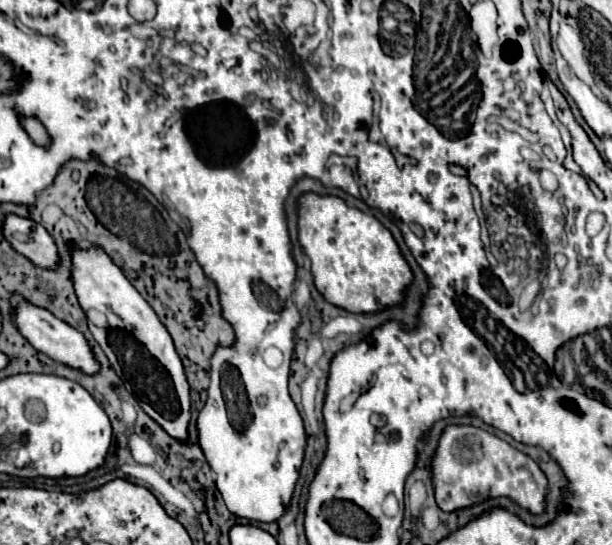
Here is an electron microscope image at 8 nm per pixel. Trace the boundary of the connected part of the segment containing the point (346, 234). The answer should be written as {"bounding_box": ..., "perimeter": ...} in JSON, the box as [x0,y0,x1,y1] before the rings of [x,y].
{"bounding_box":[297,193,413,313],"perimeter":[[[303,193],[297,199],[297,231],[303,253],[311,259],[311,273],[317,291],[333,305],[351,313],[371,313],[383,307],[397,305],[403,299],[403,287],[413,279],[407,261],[403,259],[393,235],[369,213],[349,207],[341,197]]]}

